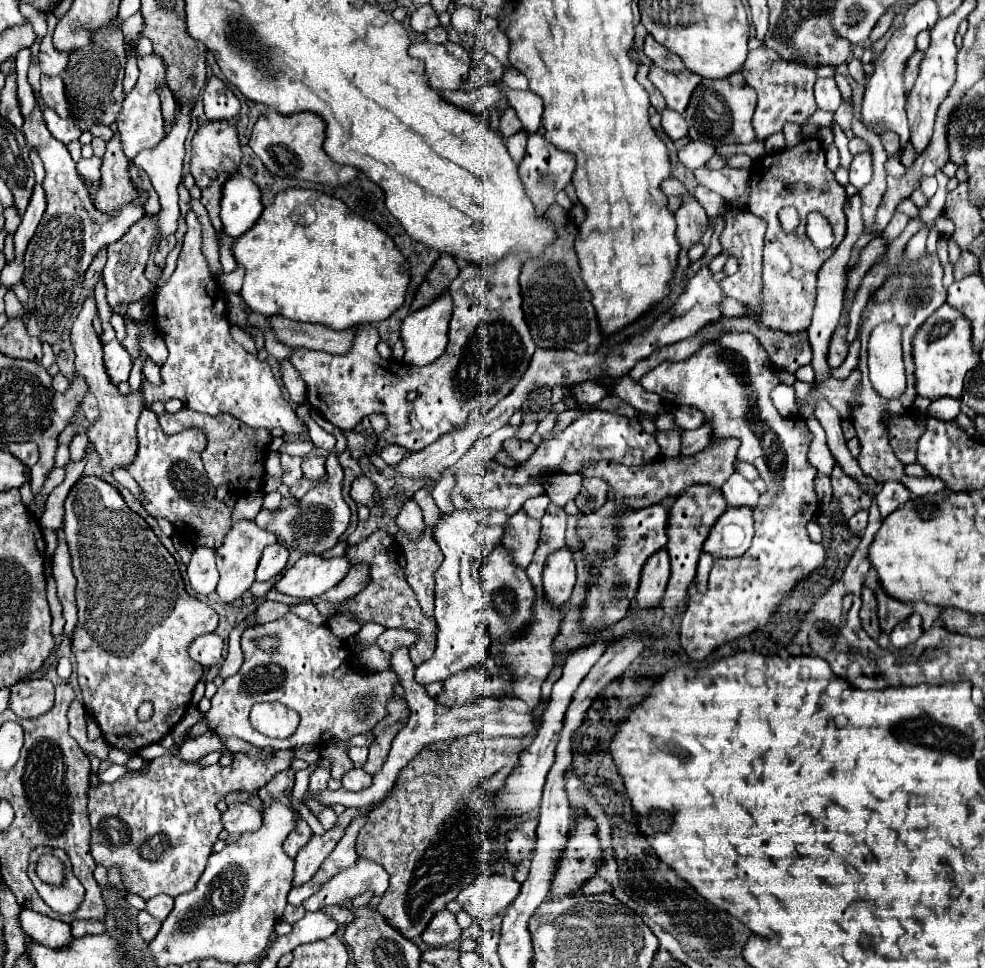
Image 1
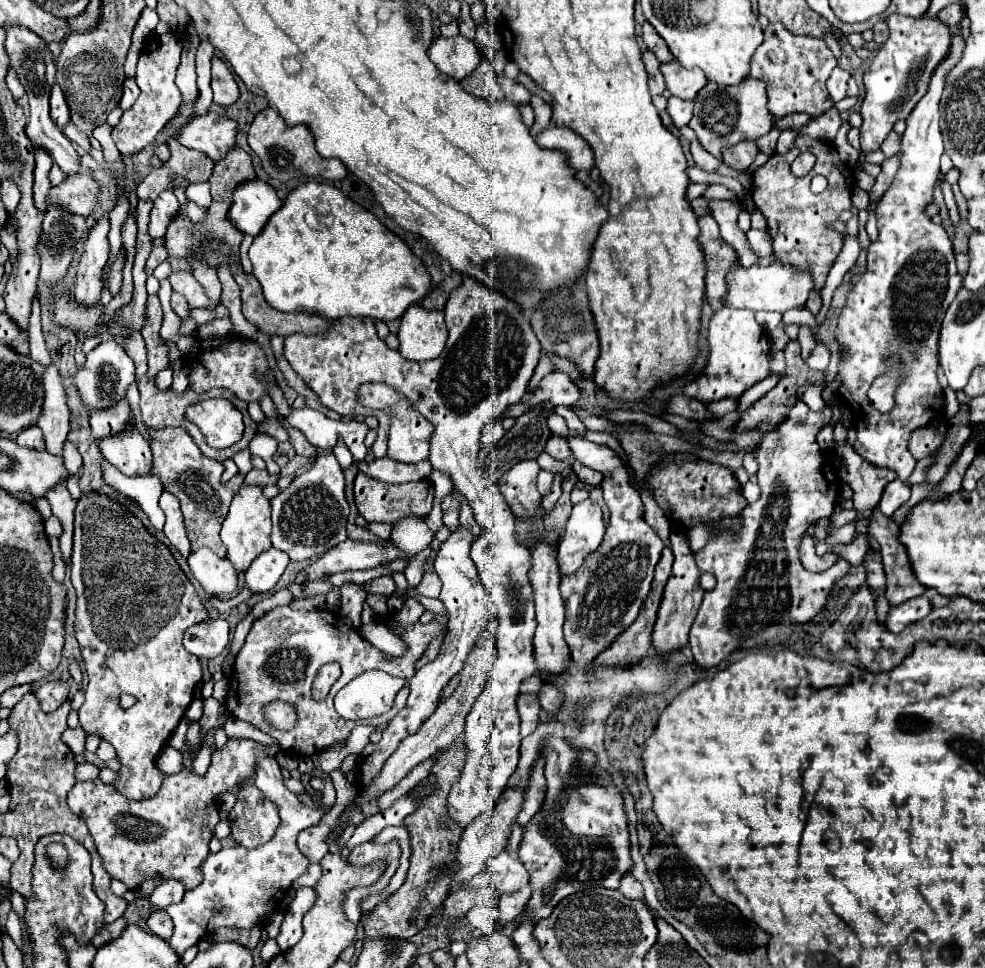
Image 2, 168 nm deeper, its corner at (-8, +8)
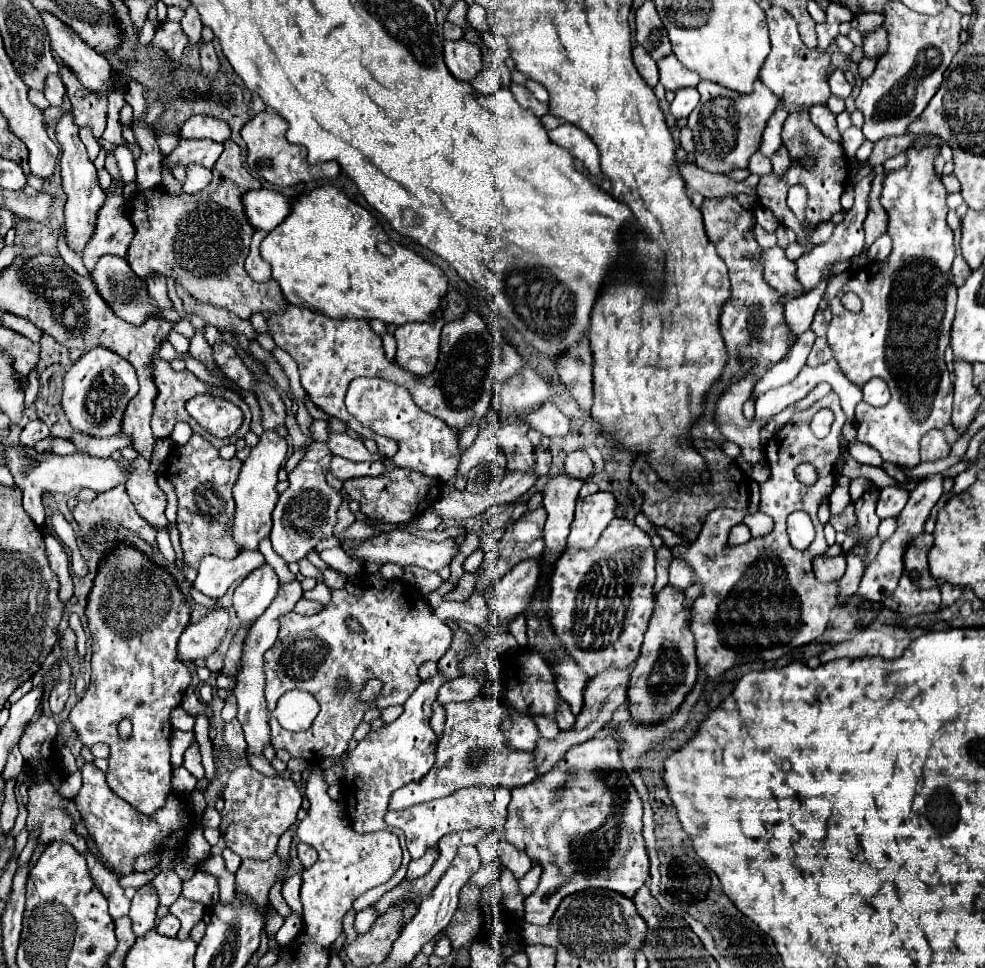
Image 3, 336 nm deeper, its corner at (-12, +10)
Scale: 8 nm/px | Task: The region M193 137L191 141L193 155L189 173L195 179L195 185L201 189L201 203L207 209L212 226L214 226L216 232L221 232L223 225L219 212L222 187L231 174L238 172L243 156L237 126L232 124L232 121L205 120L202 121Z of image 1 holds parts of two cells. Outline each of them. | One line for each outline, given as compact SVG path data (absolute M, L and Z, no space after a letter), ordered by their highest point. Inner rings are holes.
M202 121L193 137L191 141L193 155L189 173L192 174L196 182L195 185L199 189L208 187L211 181L224 173L233 174L238 172L243 153L237 126L232 124L232 121Z
M224 173L220 177L214 179L210 182L208 187L201 190L202 198L201 203L204 208L207 209L208 216L211 219L212 226L216 232L221 232L223 230L223 225L219 216L220 212L220 201L222 195L222 187L224 182L230 178L231 174Z

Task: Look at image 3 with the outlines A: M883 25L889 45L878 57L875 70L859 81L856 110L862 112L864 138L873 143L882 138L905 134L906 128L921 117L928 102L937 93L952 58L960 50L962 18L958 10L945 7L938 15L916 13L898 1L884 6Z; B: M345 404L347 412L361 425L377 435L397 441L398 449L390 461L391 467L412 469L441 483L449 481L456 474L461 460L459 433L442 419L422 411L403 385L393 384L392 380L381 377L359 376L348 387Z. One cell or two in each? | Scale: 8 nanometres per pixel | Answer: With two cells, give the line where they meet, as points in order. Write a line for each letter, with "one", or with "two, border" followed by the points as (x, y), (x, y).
A: one
B: one

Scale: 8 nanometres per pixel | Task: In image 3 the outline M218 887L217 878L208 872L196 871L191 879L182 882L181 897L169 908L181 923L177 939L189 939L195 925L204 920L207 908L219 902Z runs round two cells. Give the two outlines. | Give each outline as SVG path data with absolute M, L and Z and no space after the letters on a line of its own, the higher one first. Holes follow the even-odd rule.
M196 871L194 876L181 884L181 896L212 906L219 902L218 880L208 872Z
M181 896L170 905L169 913L173 913L180 921L181 926L176 935L177 939L189 939L195 925L204 920L208 906L198 901L192 901Z

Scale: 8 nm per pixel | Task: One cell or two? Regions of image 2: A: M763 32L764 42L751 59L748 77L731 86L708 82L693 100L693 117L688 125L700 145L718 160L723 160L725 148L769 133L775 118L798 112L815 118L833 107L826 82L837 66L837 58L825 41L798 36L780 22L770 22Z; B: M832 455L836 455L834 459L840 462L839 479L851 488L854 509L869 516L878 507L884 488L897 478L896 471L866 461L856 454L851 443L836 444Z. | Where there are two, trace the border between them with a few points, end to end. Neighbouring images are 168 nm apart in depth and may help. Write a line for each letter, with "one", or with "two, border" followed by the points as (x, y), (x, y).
A: two, border (749, 76), (759, 79), (764, 84), (767, 94), (766, 106), (774, 118)
B: one

